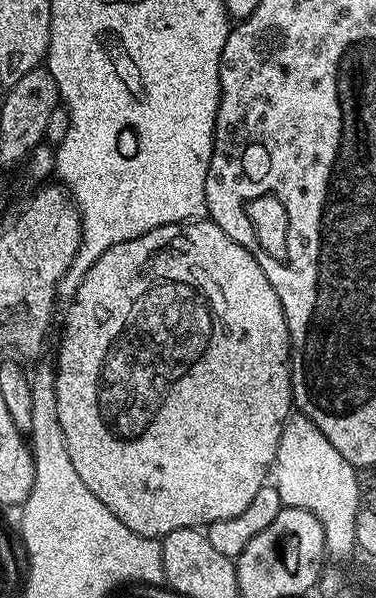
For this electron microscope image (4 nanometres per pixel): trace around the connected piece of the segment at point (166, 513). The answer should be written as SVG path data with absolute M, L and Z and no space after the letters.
M209 219L181 221L175 225L156 227L136 239L128 239L128 243L116 243L116 247L108 247L108 251L104 251L104 255L100 255L100 259L96 259L96 263L92 263L88 275L84 275L76 295L69 298L67 305L70 306L66 309L66 326L62 329L62 342L58 345L58 361L56 360L54 374L56 415L60 415L60 428L64 430L64 443L68 443L68 455L80 475L80 480L88 486L88 491L92 491L92 495L96 495L96 499L100 499L100 503L104 503L104 507L108 507L108 511L112 511L112 515L116 515L116 519L120 519L120 523L124 523L124 527L136 531L136 535L155 539L161 539L167 533L177 529L196 529L211 525L213 521L223 521L232 519L232 515L240 515L240 511L244 511L244 507L248 507L250 500L255 497L256 491L260 491L260 487L267 484L276 464L276 451L280 447L280 435L284 431L284 423L290 418L292 412L288 364L290 332L288 323L284 319L284 311L280 307L280 299L276 295L276 291L272 291L272 283L268 283L268 275L264 275L264 271L260 271L260 263L256 263L254 256L248 251L244 251L244 247L240 247L240 243L236 243L236 239L228 239L228 235L224 235L224 231L220 231L220 227L216 227L214 221Z

